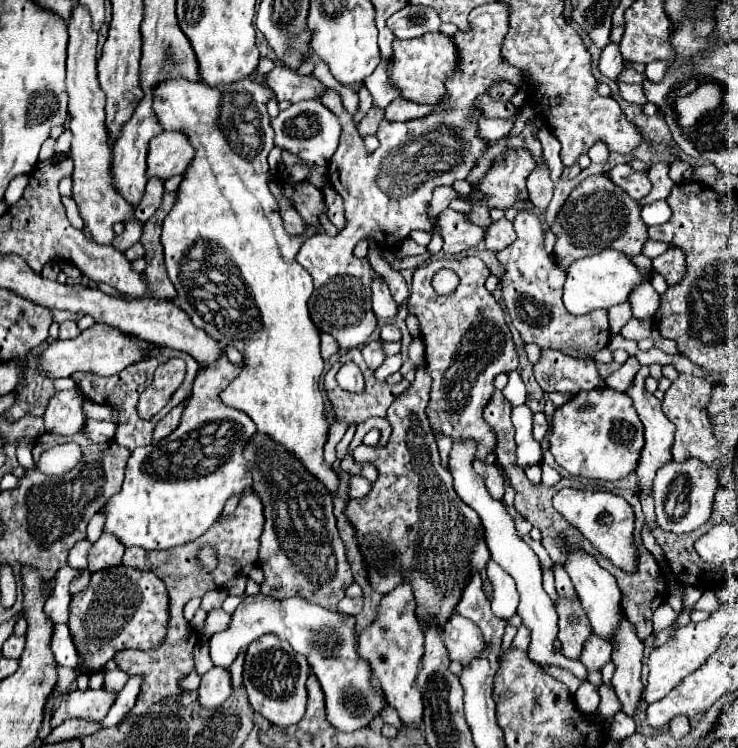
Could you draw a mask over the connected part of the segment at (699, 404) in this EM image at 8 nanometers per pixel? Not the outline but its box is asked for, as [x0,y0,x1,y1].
[663,372,719,464]

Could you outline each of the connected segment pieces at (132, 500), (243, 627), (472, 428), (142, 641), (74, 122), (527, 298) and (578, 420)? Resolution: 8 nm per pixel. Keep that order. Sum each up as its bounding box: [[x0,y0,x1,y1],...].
[[105,354,257,550],[209,594,385,732],[407,256,519,460],[67,564,169,672],[67,8,135,246],[497,212,609,358],[549,388,643,480]]

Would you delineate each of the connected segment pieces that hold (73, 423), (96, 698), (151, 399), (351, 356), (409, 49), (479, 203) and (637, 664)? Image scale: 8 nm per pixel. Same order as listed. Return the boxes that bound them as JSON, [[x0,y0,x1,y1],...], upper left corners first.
[[43,388,85,434],[51,688,117,726],[137,358,185,416],[323,348,411,424],[391,34,459,104],[459,148,535,226],[611,618,643,718]]

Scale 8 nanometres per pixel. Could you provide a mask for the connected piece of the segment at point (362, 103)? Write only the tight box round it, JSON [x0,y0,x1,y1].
[355,84,373,120]

